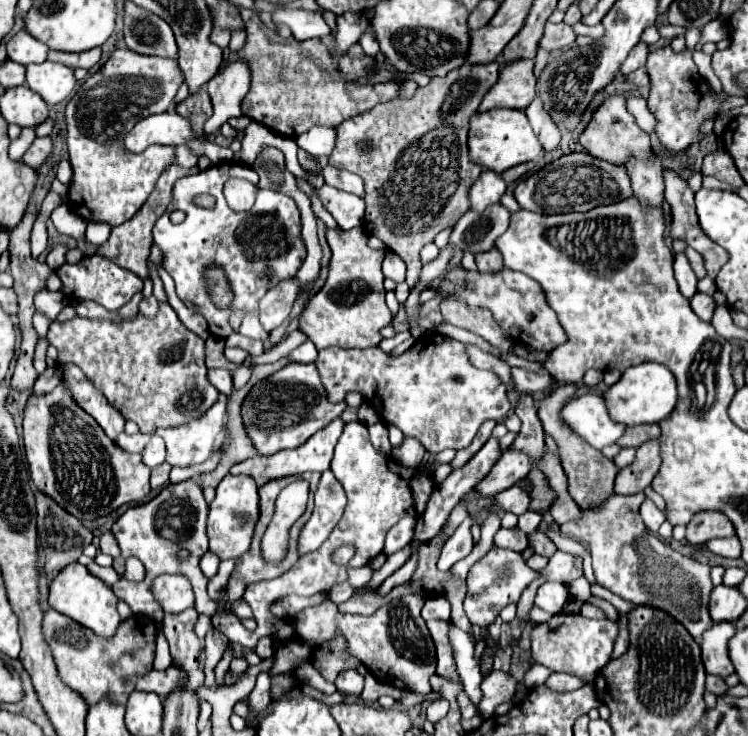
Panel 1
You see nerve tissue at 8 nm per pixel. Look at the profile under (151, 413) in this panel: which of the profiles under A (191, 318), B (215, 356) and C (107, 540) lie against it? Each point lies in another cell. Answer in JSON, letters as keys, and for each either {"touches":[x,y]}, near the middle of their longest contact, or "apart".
{"A":{"touches":[184,324]},"B":{"touches":[205,354]},"C":"apart"}

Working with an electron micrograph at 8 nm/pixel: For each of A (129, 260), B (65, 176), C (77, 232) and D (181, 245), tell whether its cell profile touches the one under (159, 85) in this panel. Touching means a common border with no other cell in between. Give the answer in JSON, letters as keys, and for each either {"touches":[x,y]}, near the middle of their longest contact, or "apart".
{"A":{"touches":[145,200]},"B":{"touches":[72,169]},"C":{"touches":[76,213]},"D":"apart"}

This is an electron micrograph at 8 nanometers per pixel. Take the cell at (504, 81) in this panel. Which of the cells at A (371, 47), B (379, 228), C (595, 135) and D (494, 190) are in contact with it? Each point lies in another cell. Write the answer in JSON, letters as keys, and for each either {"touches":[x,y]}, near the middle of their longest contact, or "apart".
{"A":"apart","B":{"touches":[489,88]},"C":"apart","D":"apart"}

